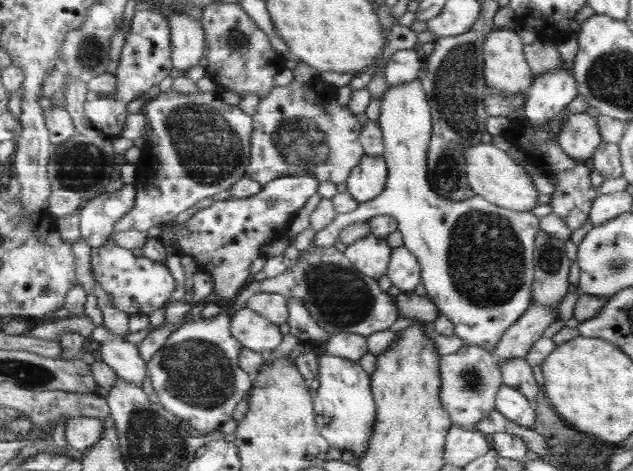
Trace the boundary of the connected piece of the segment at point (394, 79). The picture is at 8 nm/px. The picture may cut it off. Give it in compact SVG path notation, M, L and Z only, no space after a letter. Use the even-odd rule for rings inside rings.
M417 48L398 50L385 67L391 86L405 86L415 82L423 72L423 60Z

